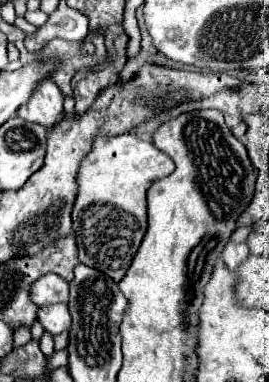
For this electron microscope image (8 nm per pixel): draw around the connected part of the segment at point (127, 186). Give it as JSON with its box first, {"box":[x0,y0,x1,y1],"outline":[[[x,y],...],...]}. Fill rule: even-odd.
{"box":[72,133,174,283],"outline":[[[134,133],[100,137],[98,141],[94,141],[92,153],[86,155],[76,175],[78,193],[76,193],[76,201],[72,209],[72,231],[76,235],[80,263],[106,273],[116,283],[122,281],[146,233],[146,191],[156,179],[162,179],[170,175],[172,171],[174,171],[174,163],[170,161],[170,157],[154,149],[150,141],[138,139]]]}

